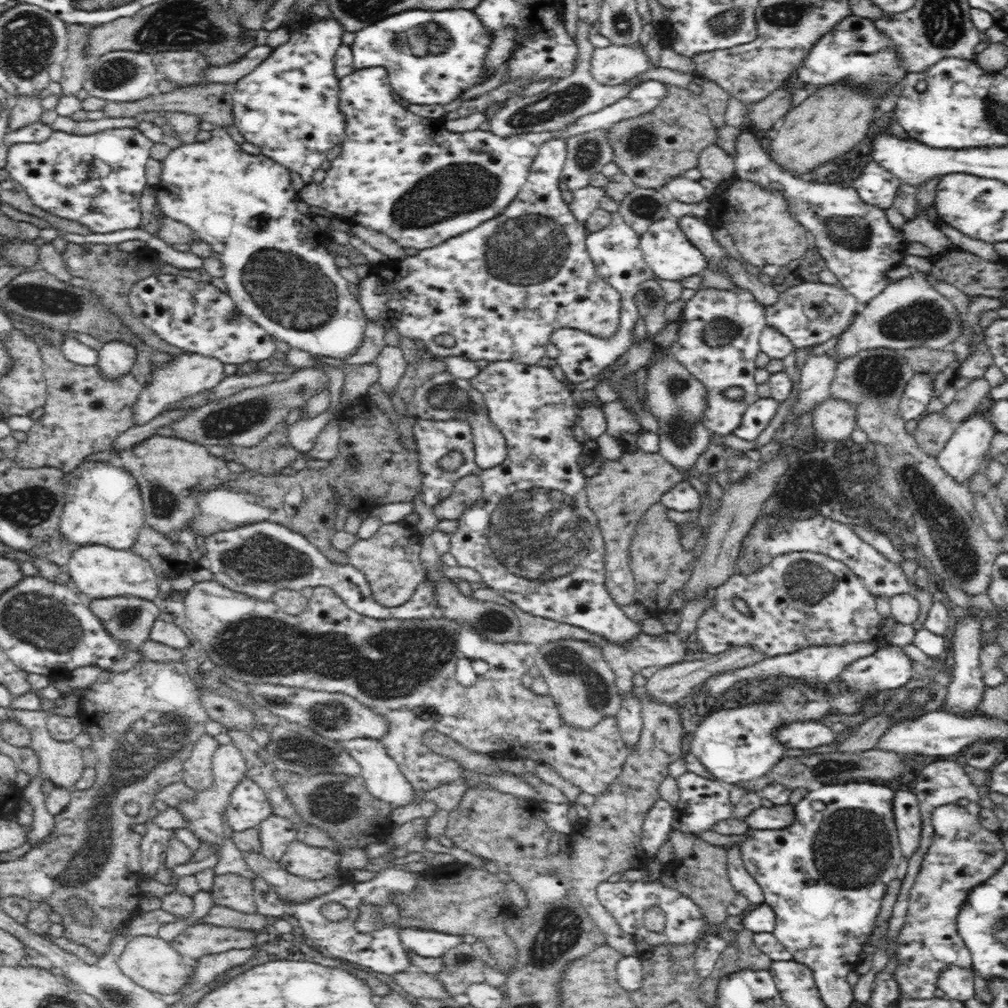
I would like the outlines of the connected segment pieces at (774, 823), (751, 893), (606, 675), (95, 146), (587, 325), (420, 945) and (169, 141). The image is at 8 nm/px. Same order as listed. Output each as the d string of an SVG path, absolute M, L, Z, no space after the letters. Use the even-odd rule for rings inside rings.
M774 805L773 807L760 807L751 812L744 820L750 830L778 830L790 826L794 820L794 805Z
M734 844L726 850L726 858L728 859L729 881L736 889L737 894L746 896L752 904L762 903L764 900L762 889L754 878L748 874L748 871L744 869L739 844Z
M562 639L546 642L535 655L536 668L549 686L549 696L566 725L588 731L606 716L616 716L622 699L602 648L584 639Z
M114 128L103 133L78 135L54 131L42 143L12 145L8 154L6 171L24 187L38 208L80 222L93 233L106 234L116 230L138 229L142 222L140 197L147 185L146 164L149 162L152 143L138 128Z
M553 139L540 146L534 163L531 166L531 174L526 180L525 186L522 186L518 195L510 204L496 217L483 222L476 230L467 230L459 234L456 238L449 238L446 242L420 250L416 256L407 256L405 259L392 259L386 264L382 264L372 269L366 277L359 282L355 291L359 305L362 307L364 316L367 320L379 322L385 329L394 328L399 336L420 340L425 346L429 355L443 357L464 357L465 359L496 361L516 361L528 365L538 365L541 358L546 356L546 346L550 343L551 334L559 329L577 329L598 337L611 337L619 325L621 298L620 293L608 285L605 280L597 273L594 263L585 246L588 230L584 224L577 220L572 214L569 205L563 199L560 190L561 173L564 169L564 163L567 158L567 145L564 139ZM442 334L450 334L454 338L454 346L442 346L436 342Z
M398 928L401 944L407 950L426 958L442 956L450 948L462 944L460 935L419 928Z
M173 112L166 117L167 123L163 127L163 143L171 149L176 149L184 144L196 142L195 135L201 131L202 119L200 117L181 112Z

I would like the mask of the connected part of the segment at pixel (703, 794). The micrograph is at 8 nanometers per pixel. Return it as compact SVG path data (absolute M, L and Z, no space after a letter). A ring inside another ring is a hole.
M687 771L677 778L679 801L675 805L673 830L696 836L700 832L711 830L720 820L728 820L733 816L733 805L730 801L731 784L704 778L696 773Z

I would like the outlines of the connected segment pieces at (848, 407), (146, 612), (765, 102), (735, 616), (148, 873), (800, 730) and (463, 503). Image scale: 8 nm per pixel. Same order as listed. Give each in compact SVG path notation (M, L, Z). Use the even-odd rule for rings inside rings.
M829 397L812 410L814 433L822 440L844 440L856 426L856 409L850 401Z
M132 596L98 598L87 603L105 630L124 641L127 650L139 650L139 646L149 638L160 613L154 602Z
M785 83L776 90L773 90L766 98L754 103L752 110L748 112L751 119L752 130L770 130L773 125L788 111L791 110L792 94L790 89L785 88Z
M790 552L749 574L734 574L716 588L715 604L700 616L695 633L702 652L712 655L747 644L764 657L776 657L807 646L870 642L882 638L880 626L875 599L852 569L824 554ZM734 598L748 604L752 617L738 612Z
M151 821L145 823L146 829L141 842L141 874L152 879L158 872L162 852L168 848L168 842L174 838L172 829L164 829Z
M790 722L774 730L774 739L790 749L809 749L832 743L836 735L819 722Z
M467 474L455 482L452 494L433 507L437 520L457 520L460 515L481 498L482 481L476 474Z

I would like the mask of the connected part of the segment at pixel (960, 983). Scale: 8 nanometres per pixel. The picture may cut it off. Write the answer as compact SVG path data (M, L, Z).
M949 966L941 970L937 988L945 992L945 998L964 1002L974 995L973 970L960 966Z

